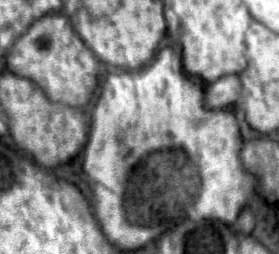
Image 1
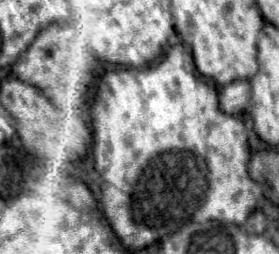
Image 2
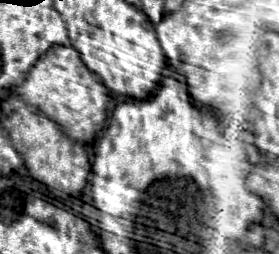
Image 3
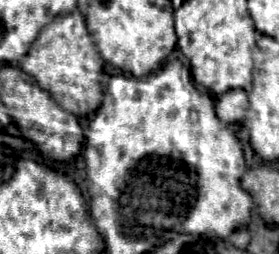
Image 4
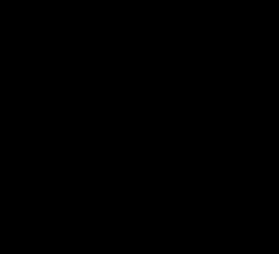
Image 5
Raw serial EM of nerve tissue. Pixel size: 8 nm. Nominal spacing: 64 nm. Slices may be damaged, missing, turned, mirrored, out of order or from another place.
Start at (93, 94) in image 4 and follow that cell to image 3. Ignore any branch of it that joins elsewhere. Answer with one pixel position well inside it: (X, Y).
(63, 87)

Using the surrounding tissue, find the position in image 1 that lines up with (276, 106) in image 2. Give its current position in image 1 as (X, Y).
(266, 97)

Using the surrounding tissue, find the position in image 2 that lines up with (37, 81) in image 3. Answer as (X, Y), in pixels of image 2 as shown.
(36, 61)

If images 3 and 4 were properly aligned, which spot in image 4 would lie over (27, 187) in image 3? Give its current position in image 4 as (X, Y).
(19, 146)

